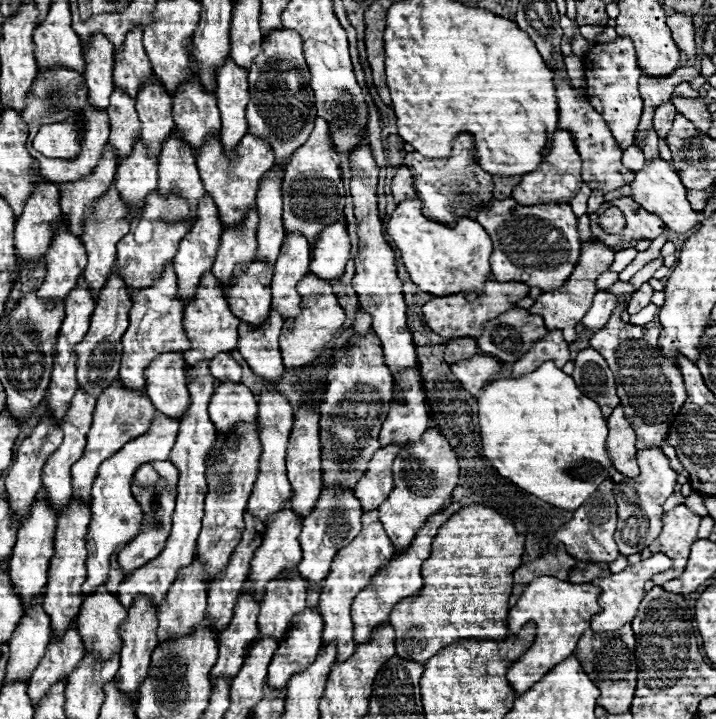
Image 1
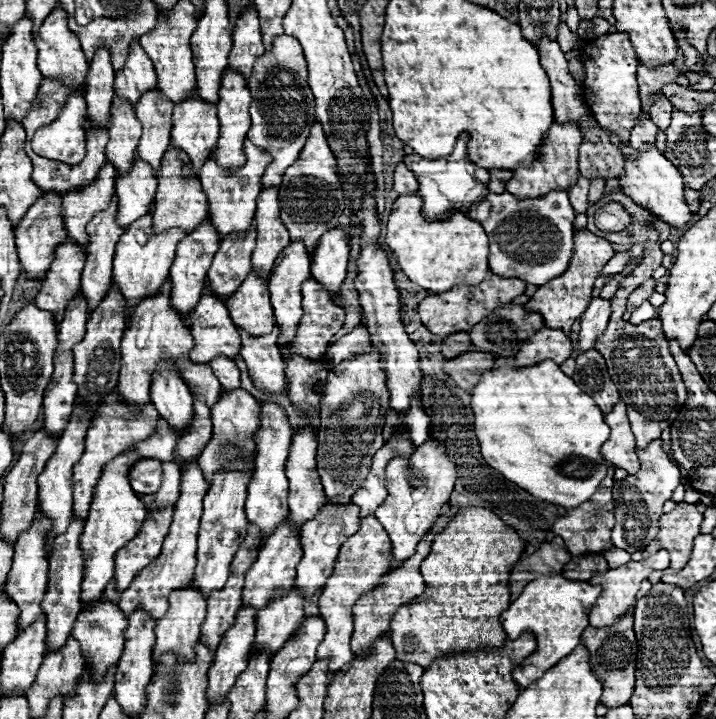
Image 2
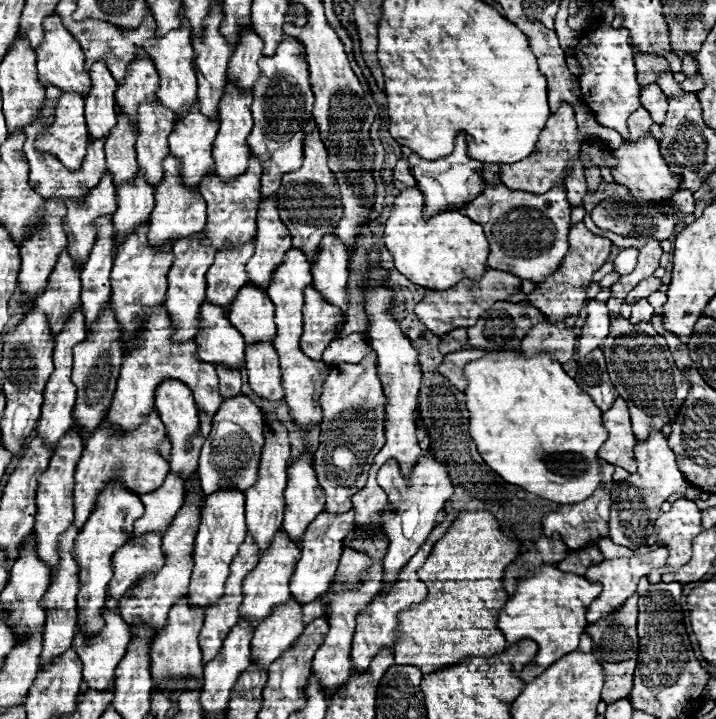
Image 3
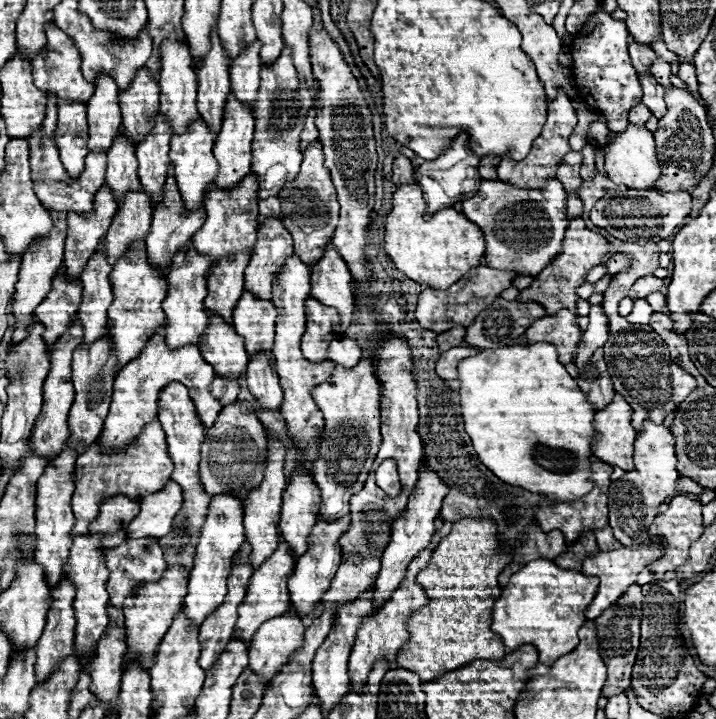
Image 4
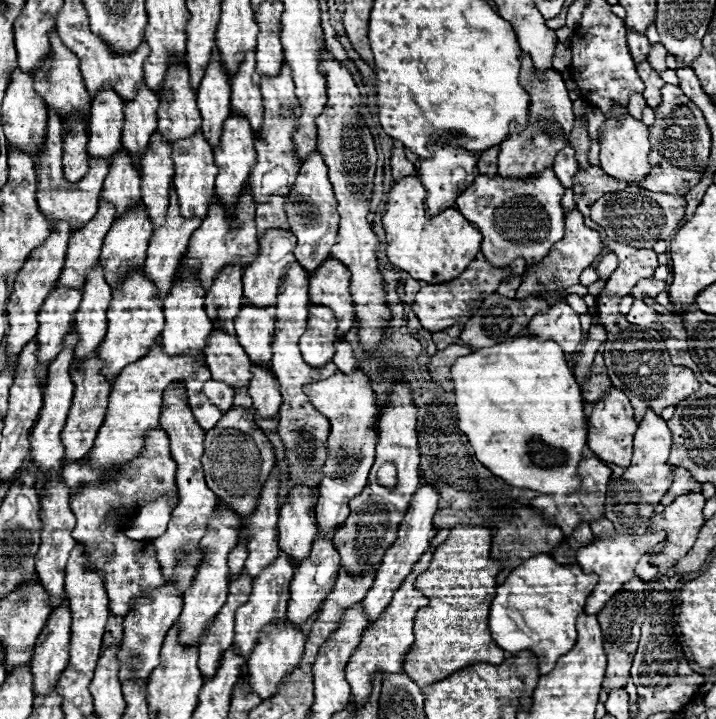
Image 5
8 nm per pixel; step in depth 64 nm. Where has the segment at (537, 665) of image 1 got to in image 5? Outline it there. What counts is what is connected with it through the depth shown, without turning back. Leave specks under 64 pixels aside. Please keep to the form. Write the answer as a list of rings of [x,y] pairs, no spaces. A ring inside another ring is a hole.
[[[550,554],[532,556],[514,568],[506,582],[496,588],[488,616],[496,644],[510,654],[530,650],[538,658],[540,672],[552,672],[558,658],[574,646],[576,618],[596,584],[598,576],[584,572],[578,564],[558,564]]]

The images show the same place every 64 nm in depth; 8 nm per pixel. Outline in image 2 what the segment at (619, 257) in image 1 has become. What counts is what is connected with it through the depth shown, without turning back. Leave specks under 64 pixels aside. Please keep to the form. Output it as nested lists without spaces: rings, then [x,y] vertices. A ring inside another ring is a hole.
[[[618,252],[618,254],[614,254],[614,258],[610,258],[610,262],[604,266],[604,270],[602,270],[600,276],[610,276],[610,274],[618,274],[618,272],[622,272],[622,268],[624,268],[624,264],[626,264],[626,258],[628,258],[626,252]]]

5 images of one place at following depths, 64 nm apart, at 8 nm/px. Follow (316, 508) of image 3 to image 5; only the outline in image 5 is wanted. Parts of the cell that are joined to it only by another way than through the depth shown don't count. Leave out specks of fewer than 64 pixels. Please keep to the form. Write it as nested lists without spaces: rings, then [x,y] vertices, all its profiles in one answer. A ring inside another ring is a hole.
[[[298,488],[280,508],[278,546],[296,564],[310,556],[312,540],[318,534],[314,506],[316,498],[304,496],[304,488]]]

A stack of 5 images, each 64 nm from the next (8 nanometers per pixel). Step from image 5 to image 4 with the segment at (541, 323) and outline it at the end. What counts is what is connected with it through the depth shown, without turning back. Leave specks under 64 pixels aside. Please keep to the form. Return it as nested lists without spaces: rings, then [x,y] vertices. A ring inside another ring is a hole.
[[[562,308],[556,314],[548,314],[544,318],[534,320],[532,326],[524,332],[524,338],[530,344],[532,344],[532,340],[548,340],[550,344],[556,344],[556,348],[560,352],[560,360],[564,364],[568,364],[568,362],[572,362],[578,342],[582,338],[576,318],[578,318],[576,314]]]

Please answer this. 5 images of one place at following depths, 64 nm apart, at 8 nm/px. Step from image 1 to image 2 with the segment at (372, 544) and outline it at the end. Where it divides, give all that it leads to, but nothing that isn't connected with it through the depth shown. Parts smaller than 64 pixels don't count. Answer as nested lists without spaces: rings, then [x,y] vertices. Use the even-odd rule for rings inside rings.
[[[368,516],[368,520],[362,520],[360,530],[350,536],[342,548],[340,556],[336,560],[336,572],[332,574],[332,580],[324,586],[324,592],[320,594],[320,616],[326,622],[326,636],[316,652],[316,660],[328,660],[328,676],[334,676],[342,672],[344,666],[348,666],[354,660],[354,654],[350,650],[350,636],[352,636],[352,608],[354,604],[368,592],[378,586],[380,578],[390,570],[388,568],[388,556],[390,556],[390,538],[384,532],[382,524]]]

